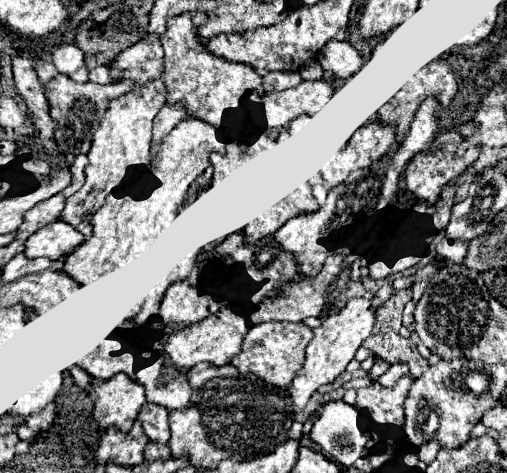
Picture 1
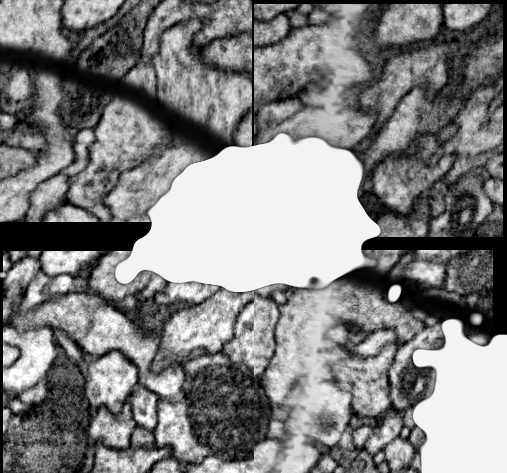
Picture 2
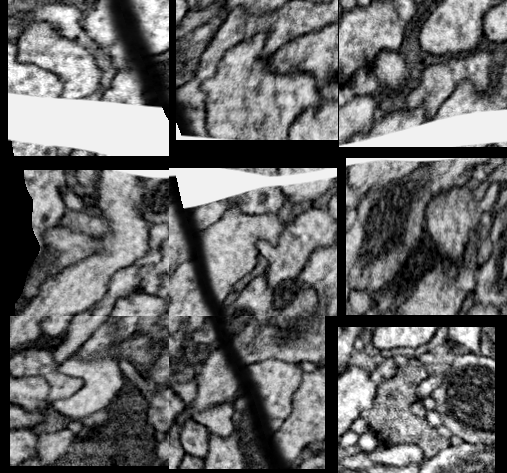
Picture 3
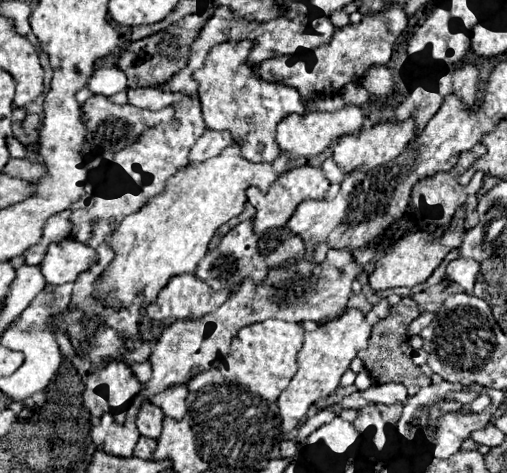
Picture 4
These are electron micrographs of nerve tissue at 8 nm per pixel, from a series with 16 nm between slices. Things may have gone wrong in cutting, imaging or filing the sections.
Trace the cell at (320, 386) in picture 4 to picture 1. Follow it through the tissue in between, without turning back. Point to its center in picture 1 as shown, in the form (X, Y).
(335, 343)

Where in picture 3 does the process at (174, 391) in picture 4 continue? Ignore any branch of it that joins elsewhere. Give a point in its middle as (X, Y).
(219, 422)

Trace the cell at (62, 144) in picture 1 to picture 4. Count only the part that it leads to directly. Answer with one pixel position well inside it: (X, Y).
(112, 126)

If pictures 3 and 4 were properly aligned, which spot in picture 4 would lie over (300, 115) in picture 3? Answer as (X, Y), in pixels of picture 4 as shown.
(287, 118)

